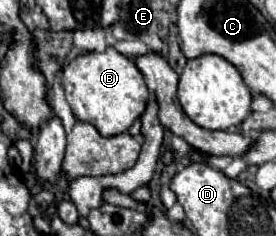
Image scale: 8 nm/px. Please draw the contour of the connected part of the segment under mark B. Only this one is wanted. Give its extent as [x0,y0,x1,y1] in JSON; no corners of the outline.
[63,48,149,136]

